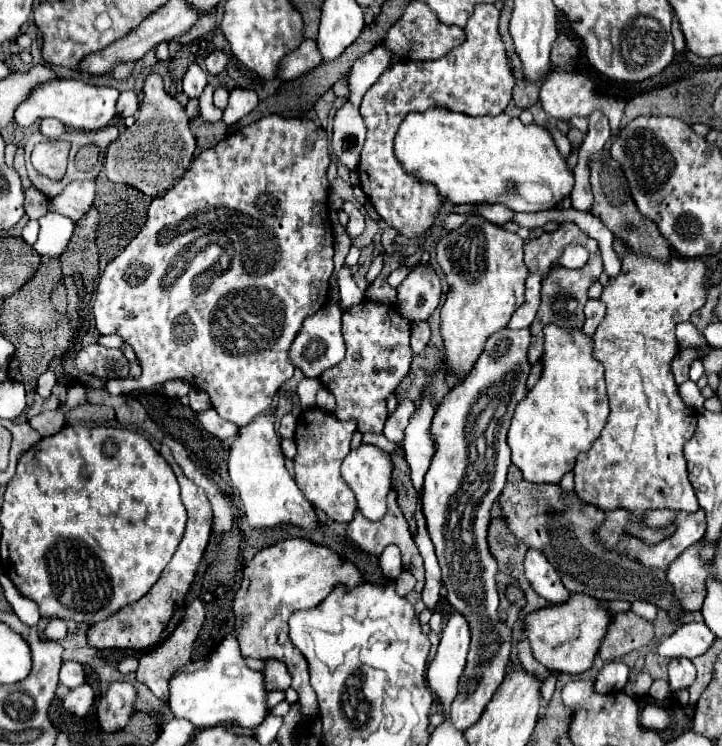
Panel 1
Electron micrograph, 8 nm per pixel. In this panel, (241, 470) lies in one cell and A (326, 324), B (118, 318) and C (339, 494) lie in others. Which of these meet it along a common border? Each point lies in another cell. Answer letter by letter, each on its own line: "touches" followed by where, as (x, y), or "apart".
A: apart
B: touches (254, 418)
C: touches (302, 492)

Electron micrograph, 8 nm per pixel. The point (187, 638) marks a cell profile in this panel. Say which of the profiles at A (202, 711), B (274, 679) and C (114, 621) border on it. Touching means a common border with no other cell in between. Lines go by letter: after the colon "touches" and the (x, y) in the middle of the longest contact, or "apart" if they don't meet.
A: touches (172, 676)
B: apart
C: touches (171, 633)

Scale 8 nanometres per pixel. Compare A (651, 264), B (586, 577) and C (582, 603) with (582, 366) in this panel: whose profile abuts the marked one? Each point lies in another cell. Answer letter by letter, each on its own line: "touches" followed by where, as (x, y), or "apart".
A: touches (607, 398)
B: touches (531, 481)
C: apart

